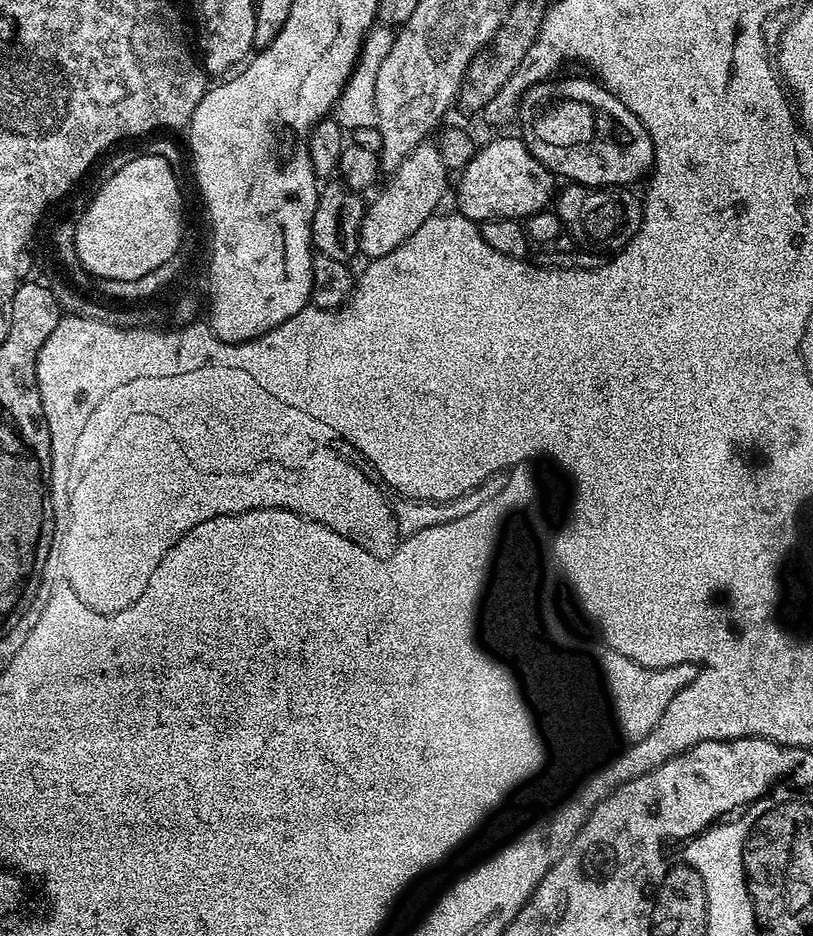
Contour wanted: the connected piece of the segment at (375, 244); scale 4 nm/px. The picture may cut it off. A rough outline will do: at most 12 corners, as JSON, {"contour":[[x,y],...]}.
{"contour":[[419,144],[365,207],[360,252],[377,260],[437,211],[450,170]]}

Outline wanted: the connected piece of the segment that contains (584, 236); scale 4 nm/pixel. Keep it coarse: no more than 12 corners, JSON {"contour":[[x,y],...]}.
{"contour":[[571,182],[555,193],[561,225],[603,254],[638,234],[644,209],[624,186],[603,189],[604,228],[580,228],[589,189]]}

